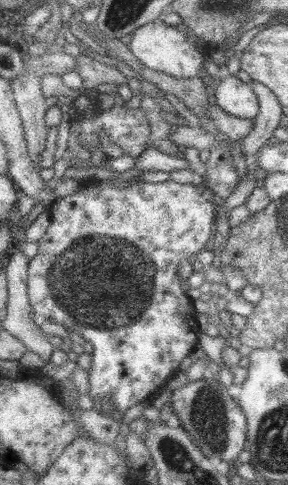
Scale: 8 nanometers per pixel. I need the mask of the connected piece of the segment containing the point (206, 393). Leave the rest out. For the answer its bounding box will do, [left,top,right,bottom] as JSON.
[168,376,247,469]

